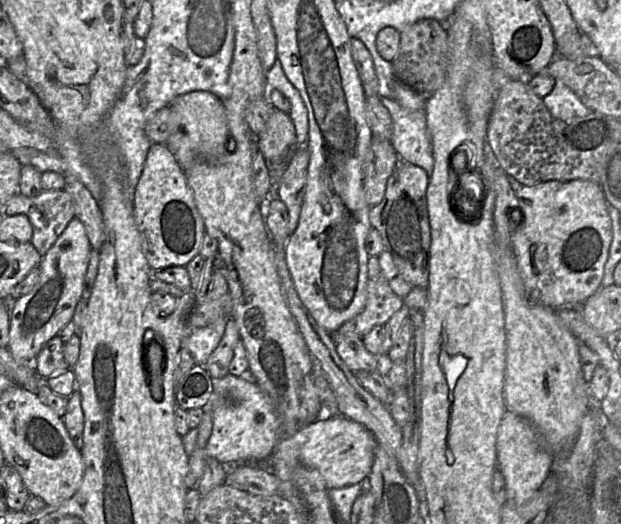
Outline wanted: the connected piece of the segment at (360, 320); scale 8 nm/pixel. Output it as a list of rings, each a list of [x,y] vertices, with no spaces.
[[[369,256],[367,268],[368,279],[366,286],[367,298],[365,307],[357,316],[343,323],[339,327],[339,329],[336,331],[339,334],[356,335],[362,338],[373,327],[382,326],[383,324],[385,324],[396,311],[398,311],[402,306],[404,306],[404,298],[401,298],[398,295],[396,295],[389,286],[387,279],[382,273],[377,256]]]

